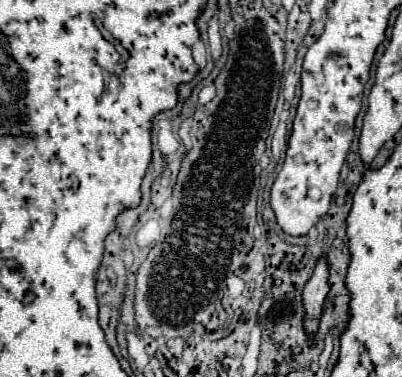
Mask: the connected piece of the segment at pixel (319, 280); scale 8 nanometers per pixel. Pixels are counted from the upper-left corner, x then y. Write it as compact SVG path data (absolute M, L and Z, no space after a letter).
M319 258L313 276L309 278L309 282L305 284L303 290L303 304L305 304L305 330L309 334L313 334L319 326L319 318L321 318L321 308L325 302L325 296L329 292L329 270L327 270L327 262L325 258Z

